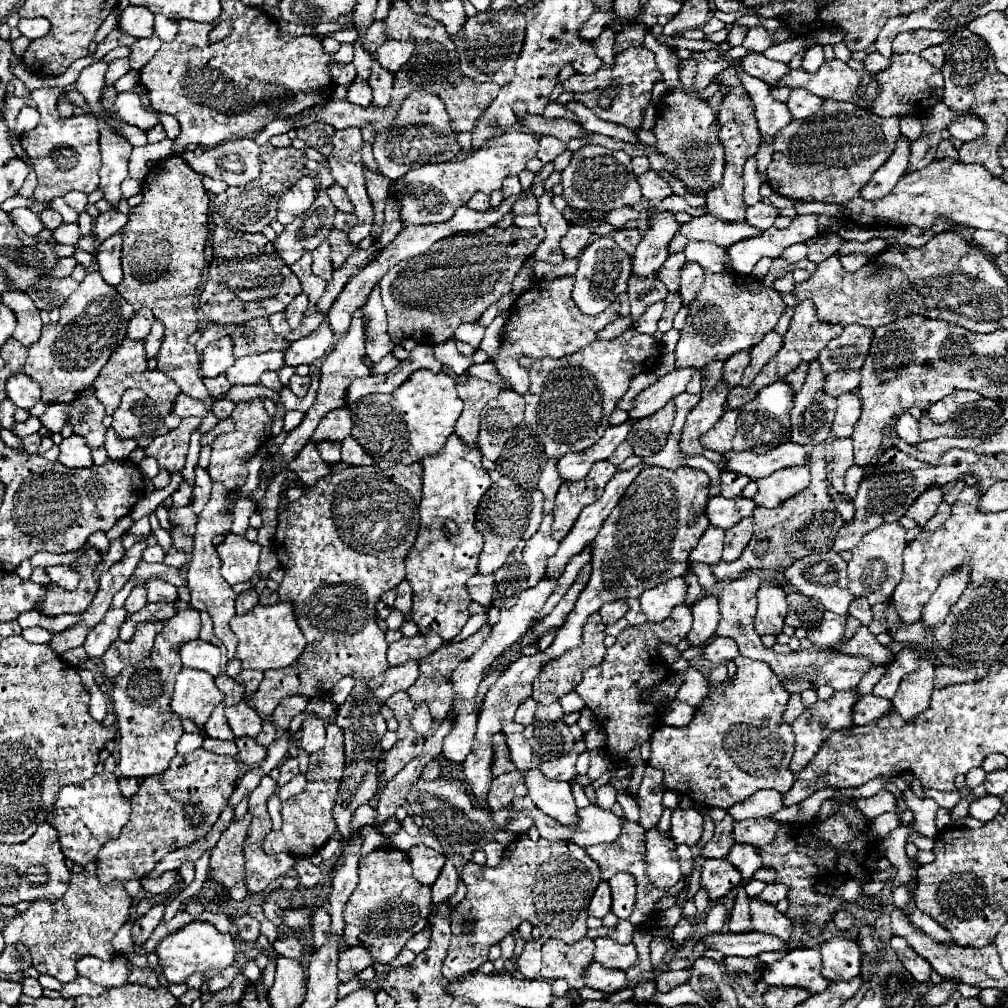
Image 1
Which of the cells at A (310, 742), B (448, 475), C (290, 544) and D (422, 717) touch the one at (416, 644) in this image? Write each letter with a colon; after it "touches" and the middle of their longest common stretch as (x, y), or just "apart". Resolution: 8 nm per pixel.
A: apart
B: touches (436, 635)
C: touches (386, 654)
D: apart

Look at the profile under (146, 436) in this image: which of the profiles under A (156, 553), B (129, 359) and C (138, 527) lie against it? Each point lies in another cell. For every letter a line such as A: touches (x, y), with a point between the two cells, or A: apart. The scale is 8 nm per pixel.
A: apart
B: touches (145, 394)
C: apart

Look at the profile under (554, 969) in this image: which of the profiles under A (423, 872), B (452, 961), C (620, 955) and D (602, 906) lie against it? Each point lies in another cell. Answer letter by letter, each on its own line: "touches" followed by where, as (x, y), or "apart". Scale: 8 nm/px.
A: apart
B: touches (565, 941)
C: touches (593, 951)
D: apart

